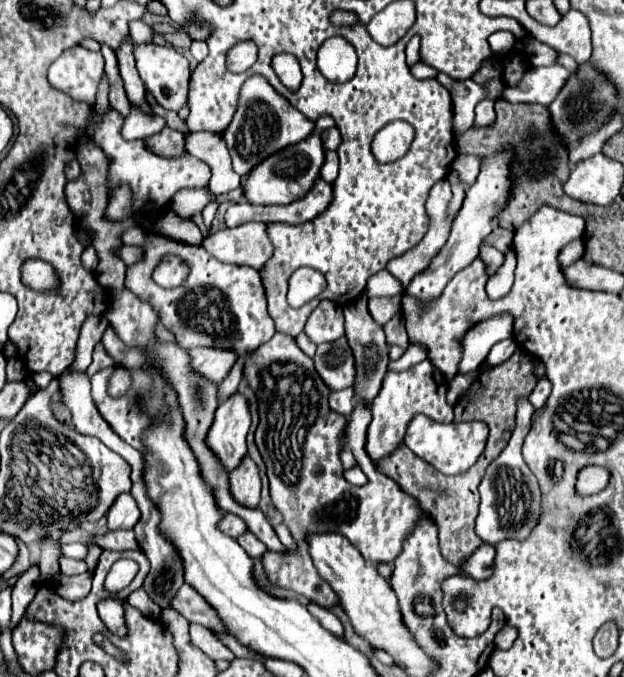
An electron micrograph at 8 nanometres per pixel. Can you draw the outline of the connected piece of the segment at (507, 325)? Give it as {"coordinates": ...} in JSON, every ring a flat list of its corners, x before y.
{"coordinates":[[500,314,473,326,463,342,463,360,459,364,459,372,475,370,481,360,489,354,491,346,503,338,511,338,513,334,513,320,509,314]]}

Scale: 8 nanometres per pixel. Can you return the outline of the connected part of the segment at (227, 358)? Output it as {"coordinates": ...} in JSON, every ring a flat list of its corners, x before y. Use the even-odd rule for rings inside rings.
{"coordinates":[[195,348,189,354,193,360,193,368,217,384,229,374,231,366,237,360,237,356,233,356,233,352,225,352,219,348]]}

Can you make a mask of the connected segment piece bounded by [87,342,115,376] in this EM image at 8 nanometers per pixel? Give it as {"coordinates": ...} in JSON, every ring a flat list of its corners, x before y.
{"coordinates":[[99,342,99,344,95,346,95,350,93,350,93,362,89,364,87,374,89,374,89,376,93,376,95,372,99,372,101,368,107,368,107,366,111,366,111,364,115,364,115,362,113,362,113,358,105,352,103,344]]}

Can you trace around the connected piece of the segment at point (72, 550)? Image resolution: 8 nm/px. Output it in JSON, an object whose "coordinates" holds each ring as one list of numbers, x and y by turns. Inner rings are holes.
{"coordinates":[[65,544,65,546,61,546,61,548,63,548,63,554,65,554,65,556,77,558,77,560,83,560,83,558,85,558,85,552,89,552,85,544]]}

